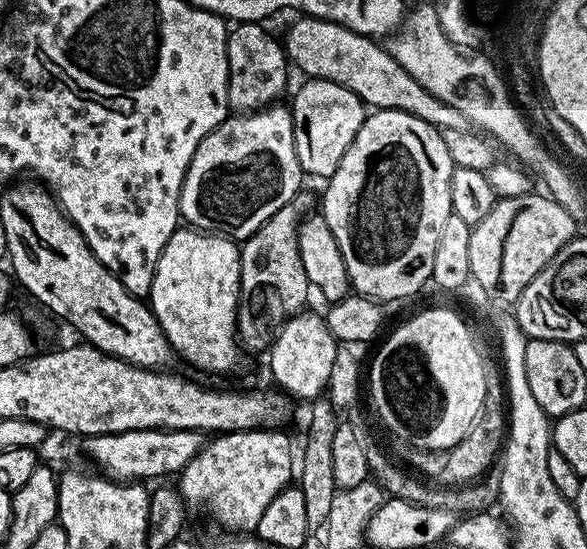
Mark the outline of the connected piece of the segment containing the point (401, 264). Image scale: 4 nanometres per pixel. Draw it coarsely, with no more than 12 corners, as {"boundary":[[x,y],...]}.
{"boundary":[[373,110],[322,214],[351,290],[408,299],[452,213],[440,131]]}

